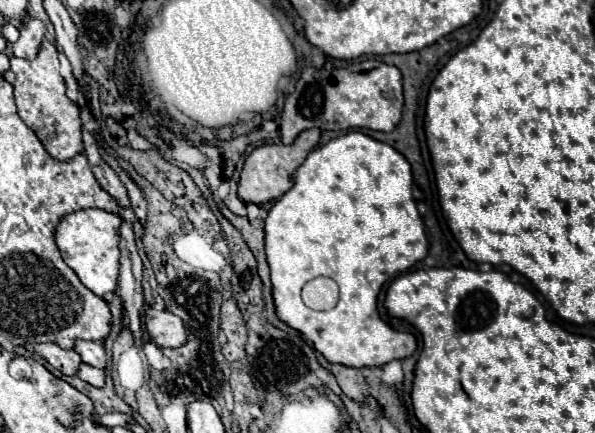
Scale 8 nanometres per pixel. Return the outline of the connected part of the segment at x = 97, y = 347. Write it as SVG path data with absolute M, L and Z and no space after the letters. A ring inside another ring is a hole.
M77 340L77 344L73 346L73 350L81 356L81 360L89 366L95 368L105 368L105 350L103 350L103 342L87 342L87 340Z

